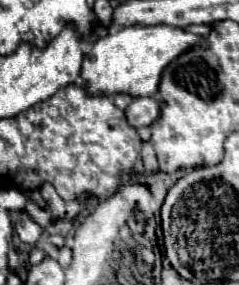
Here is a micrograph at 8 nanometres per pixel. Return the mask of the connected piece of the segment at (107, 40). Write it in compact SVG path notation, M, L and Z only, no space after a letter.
M153 24L153 26L123 26L121 30L113 30L107 36L99 38L93 46L93 50L85 56L83 60L83 78L89 84L89 90L97 92L97 94L113 94L113 92L125 92L131 94L133 98L139 96L153 96L159 90L159 82L161 82L161 74L163 68L175 58L179 56L183 50L191 48L191 46L199 46L203 42L203 36L195 36L179 26L173 24Z

